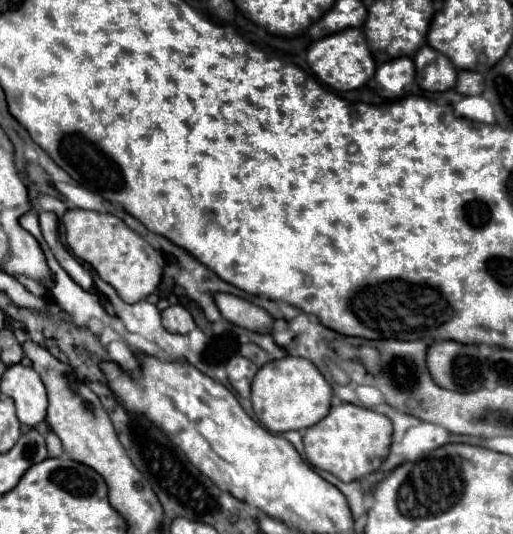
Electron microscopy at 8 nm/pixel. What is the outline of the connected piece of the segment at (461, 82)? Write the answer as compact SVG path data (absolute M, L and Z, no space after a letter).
M460 71L456 91L462 95L482 95L484 91L484 77L476 71Z

